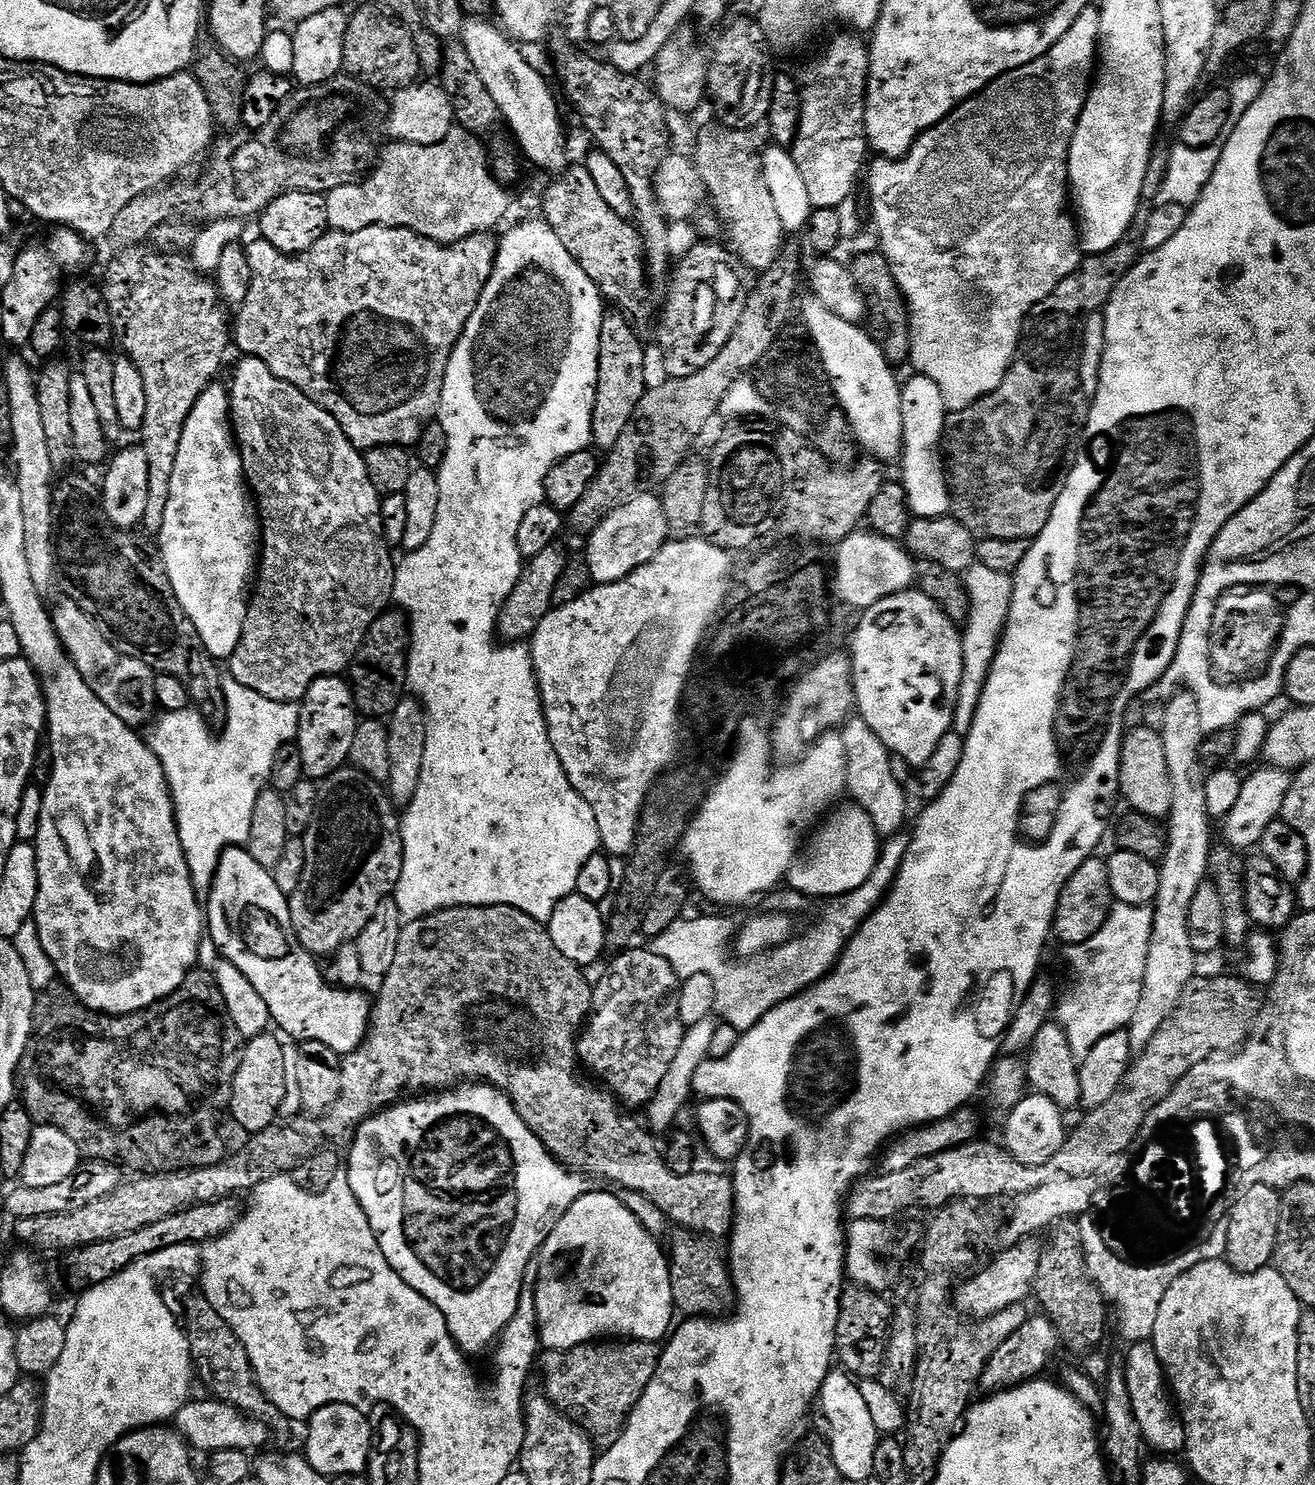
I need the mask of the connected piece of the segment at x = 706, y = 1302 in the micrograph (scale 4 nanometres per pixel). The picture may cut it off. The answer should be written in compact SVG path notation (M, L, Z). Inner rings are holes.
M687 1230L673 1231L671 1236L672 1252L670 1248L668 1269L673 1305L679 1311L681 1308L685 1312L683 1315L688 1318L720 1318L731 1313L737 1303L736 1293L722 1248L716 1245L719 1243L713 1237Z

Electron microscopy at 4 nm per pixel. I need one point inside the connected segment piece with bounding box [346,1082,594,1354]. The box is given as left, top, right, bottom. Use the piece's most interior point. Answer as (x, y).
(460, 1193)

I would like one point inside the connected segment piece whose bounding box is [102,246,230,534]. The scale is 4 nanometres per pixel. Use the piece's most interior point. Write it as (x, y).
(173, 325)

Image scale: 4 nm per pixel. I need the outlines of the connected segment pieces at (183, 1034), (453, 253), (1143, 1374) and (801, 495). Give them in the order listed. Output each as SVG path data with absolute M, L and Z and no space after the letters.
M193 970L166 999L151 1004L149 1008L143 1008L140 1012L130 1013L130 1024L124 1026L128 1036L134 1038L134 1044L130 1048L31 1048L28 1044L24 1056L20 1060L20 1067L16 1070L16 1087L18 1089L19 1103L32 1115L37 1125L49 1124L62 1134L66 1134L78 1146L81 1157L90 1160L106 1160L117 1165L129 1164L137 1168L140 1174L155 1174L157 1172L185 1172L188 1168L205 1168L214 1166L219 1160L224 1159L226 1147L220 1137L220 1111L225 1111L226 1098L232 1095L232 1079L238 1070L238 1062L242 1051L242 1037L234 1026L234 1022L228 1016L222 994L218 990L213 973Z
M367 228L357 232L338 232L329 230L324 236L304 253L288 255L279 252L270 242L256 238L252 245L247 245L248 261L252 267L250 278L250 294L246 294L246 302L238 310L234 320L234 332L240 335L240 348L244 356L253 356L262 362L278 378L293 384L302 390L315 404L321 404L328 413L342 426L348 441L361 450L399 444L414 446L420 440L422 430L433 423L440 411L440 395L444 389L446 366L450 362L450 354L470 318L474 314L474 306L486 286L496 261L498 247L495 239L488 234L471 236L457 244L439 244L430 238L420 236L405 228Z
M1136 1342L1128 1352L1128 1385L1130 1398L1134 1402L1134 1414L1138 1418L1138 1426L1144 1435L1144 1443L1149 1449L1157 1448L1157 1453L1174 1454L1184 1447L1184 1424L1173 1397L1170 1395L1164 1367L1150 1342Z
M804 446L796 452L796 480L789 488L784 502L784 513L780 515L778 521L779 531L784 531L786 535L793 536L796 542L811 542L817 546L835 546L842 543L844 539L854 531L857 531L865 523L870 502L882 490L886 483L884 476L885 465L875 458L857 459L854 466L837 466L824 456L820 451L811 446Z

